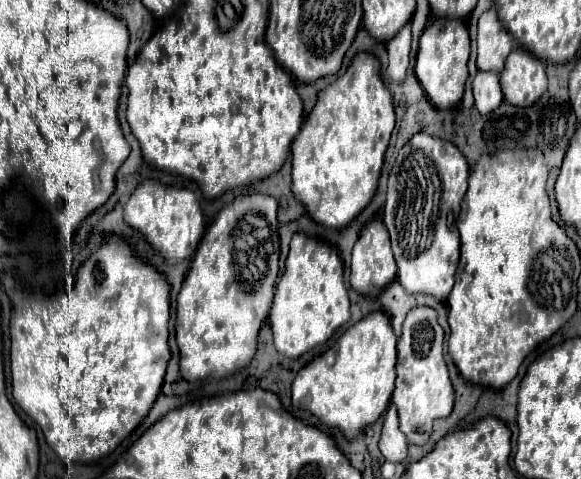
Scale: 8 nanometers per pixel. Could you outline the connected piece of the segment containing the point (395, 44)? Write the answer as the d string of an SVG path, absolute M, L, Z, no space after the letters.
M409 22L387 42L387 52L389 52L389 66L385 74L391 80L401 82L405 78L409 52L411 52L411 24Z

